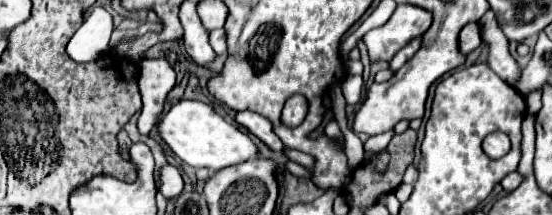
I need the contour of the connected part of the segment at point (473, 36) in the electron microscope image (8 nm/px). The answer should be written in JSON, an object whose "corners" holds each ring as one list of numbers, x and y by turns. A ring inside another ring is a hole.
{"corners":[[469,23,467,25,467,53,475,51,481,45,481,29,477,23]]}

